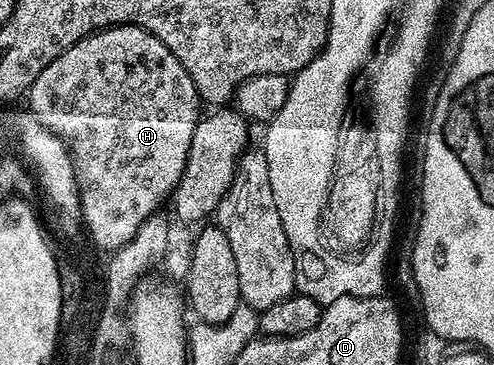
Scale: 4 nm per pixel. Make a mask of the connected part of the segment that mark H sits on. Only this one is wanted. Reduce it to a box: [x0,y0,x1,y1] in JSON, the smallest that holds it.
[26,25,201,253]

